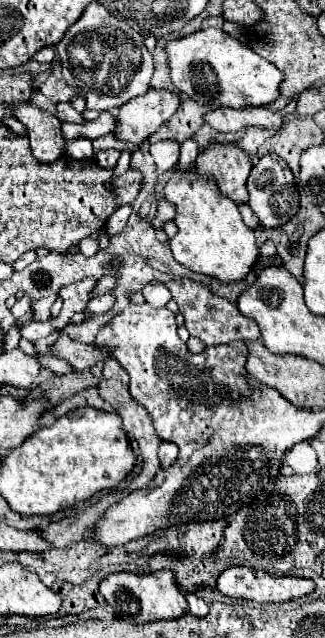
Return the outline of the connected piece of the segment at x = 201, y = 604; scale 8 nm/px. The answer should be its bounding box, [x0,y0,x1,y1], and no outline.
[185,593,209,617]

